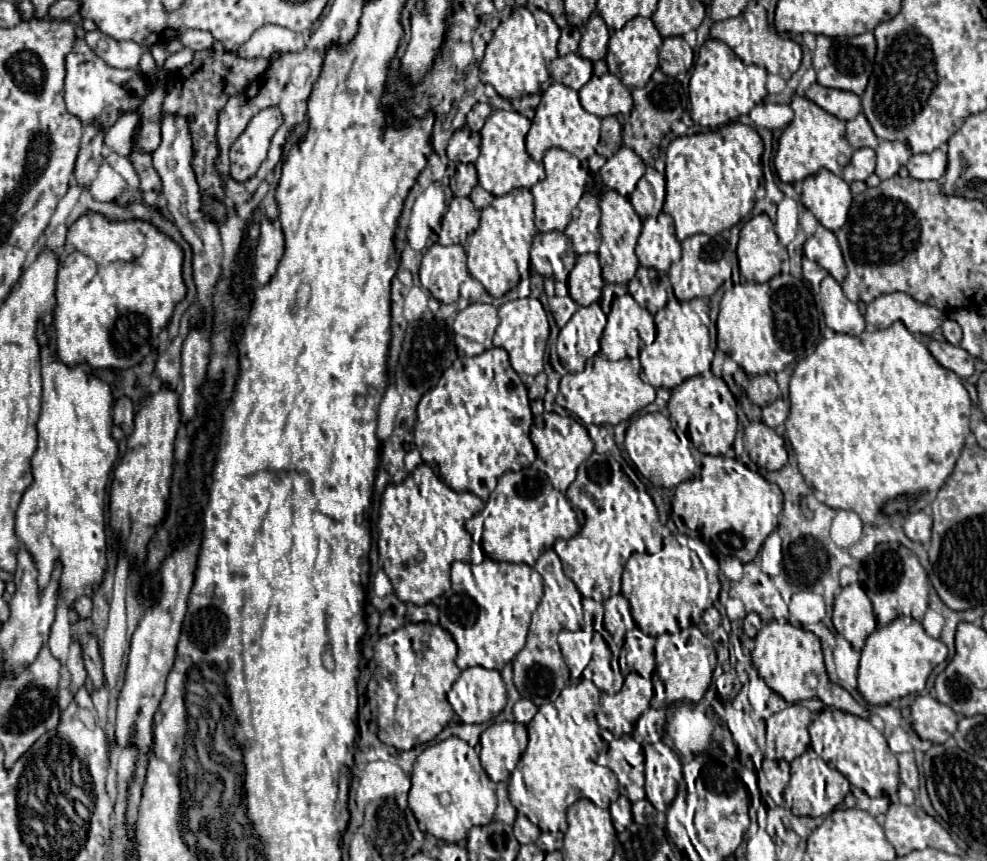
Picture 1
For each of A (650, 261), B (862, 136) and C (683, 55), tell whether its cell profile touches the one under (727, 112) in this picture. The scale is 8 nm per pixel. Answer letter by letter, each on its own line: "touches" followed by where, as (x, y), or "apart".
A: apart
B: apart
C: touches (694, 60)

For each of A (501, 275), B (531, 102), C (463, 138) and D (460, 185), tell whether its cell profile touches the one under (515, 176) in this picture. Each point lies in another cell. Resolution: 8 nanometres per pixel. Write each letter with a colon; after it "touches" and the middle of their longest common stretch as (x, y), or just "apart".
A: touches (512, 189)
B: touches (523, 114)
C: touches (479, 147)
D: touches (476, 173)

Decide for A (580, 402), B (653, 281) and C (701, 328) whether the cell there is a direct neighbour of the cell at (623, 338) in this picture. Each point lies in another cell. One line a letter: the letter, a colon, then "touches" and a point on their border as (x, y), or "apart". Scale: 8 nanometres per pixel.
A: touches (615, 360)
B: touches (633, 298)
C: touches (639, 352)

